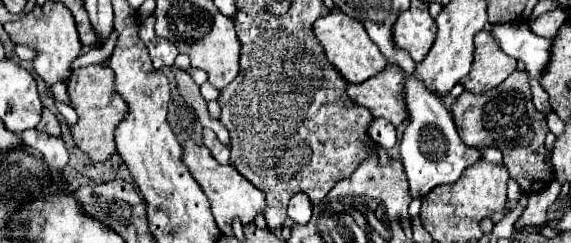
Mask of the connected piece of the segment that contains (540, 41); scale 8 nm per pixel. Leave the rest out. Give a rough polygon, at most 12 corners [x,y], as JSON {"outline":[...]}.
{"outline":[[501,24],[491,36],[501,50],[523,60],[539,78],[549,62],[551,40],[527,24]]}

